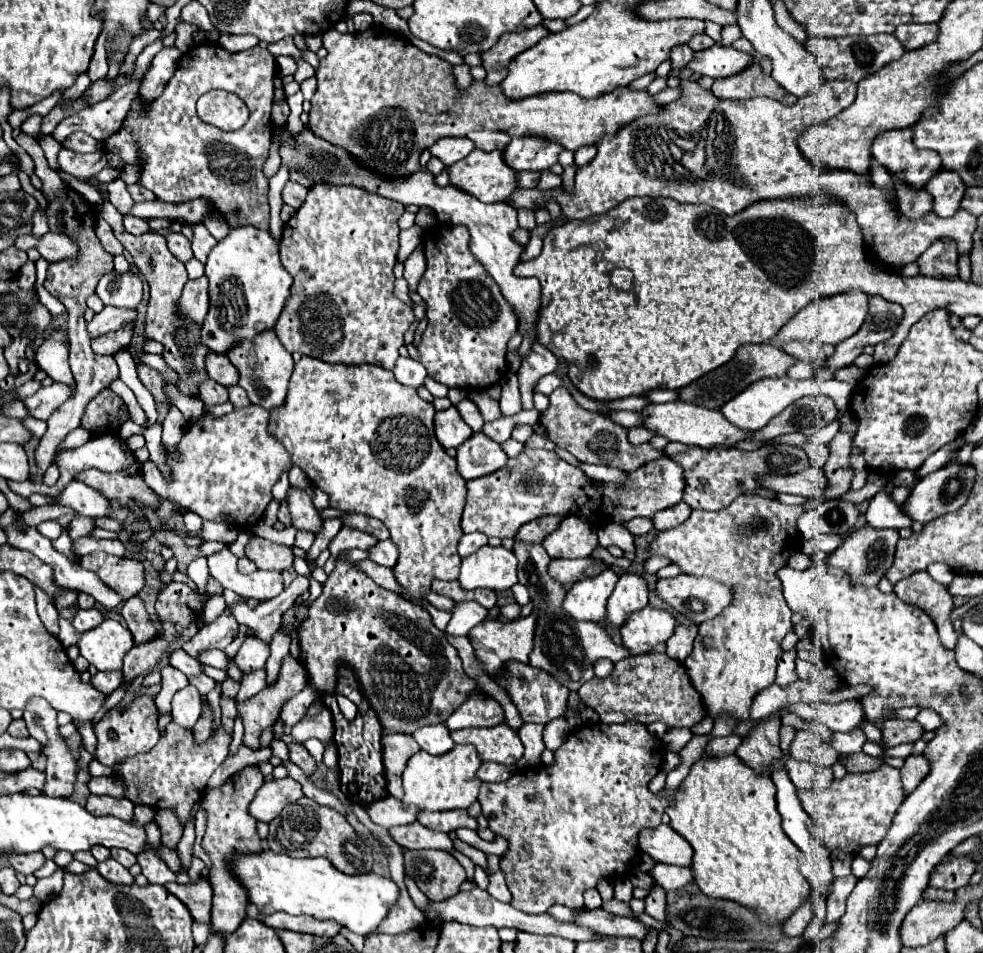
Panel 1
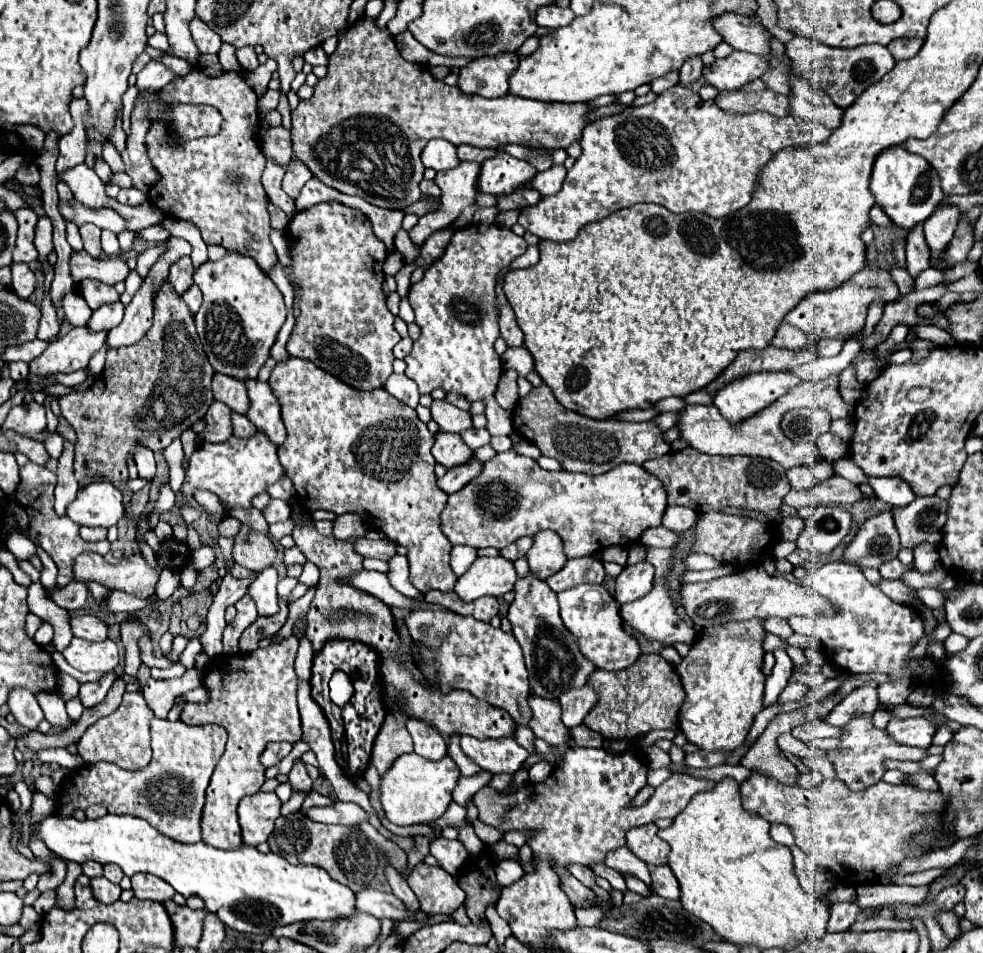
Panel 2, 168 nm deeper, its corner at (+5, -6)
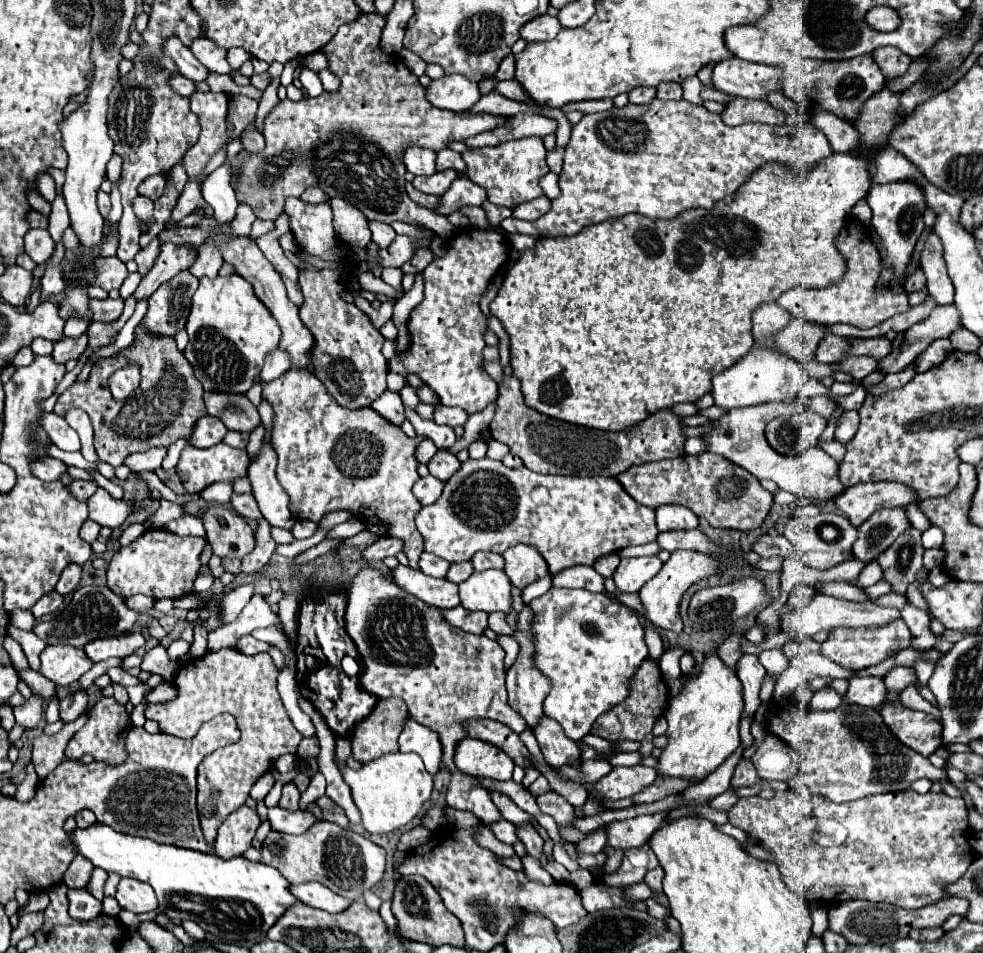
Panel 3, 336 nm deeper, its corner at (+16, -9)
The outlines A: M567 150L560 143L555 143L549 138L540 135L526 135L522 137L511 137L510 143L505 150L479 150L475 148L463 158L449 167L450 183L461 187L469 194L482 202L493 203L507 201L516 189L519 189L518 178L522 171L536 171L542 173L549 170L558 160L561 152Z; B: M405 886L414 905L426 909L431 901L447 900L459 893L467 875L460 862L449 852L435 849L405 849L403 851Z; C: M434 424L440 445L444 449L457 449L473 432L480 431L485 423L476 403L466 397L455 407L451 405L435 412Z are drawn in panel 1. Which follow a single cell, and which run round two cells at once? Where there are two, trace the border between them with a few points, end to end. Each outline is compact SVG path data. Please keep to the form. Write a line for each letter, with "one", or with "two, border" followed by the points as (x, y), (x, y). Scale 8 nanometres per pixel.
A: two, border (503, 151), (503, 159), (519, 172)
B: two, border (405, 875), (416, 884), (430, 901)
C: two, border (455, 407), (463, 421), (473, 431)

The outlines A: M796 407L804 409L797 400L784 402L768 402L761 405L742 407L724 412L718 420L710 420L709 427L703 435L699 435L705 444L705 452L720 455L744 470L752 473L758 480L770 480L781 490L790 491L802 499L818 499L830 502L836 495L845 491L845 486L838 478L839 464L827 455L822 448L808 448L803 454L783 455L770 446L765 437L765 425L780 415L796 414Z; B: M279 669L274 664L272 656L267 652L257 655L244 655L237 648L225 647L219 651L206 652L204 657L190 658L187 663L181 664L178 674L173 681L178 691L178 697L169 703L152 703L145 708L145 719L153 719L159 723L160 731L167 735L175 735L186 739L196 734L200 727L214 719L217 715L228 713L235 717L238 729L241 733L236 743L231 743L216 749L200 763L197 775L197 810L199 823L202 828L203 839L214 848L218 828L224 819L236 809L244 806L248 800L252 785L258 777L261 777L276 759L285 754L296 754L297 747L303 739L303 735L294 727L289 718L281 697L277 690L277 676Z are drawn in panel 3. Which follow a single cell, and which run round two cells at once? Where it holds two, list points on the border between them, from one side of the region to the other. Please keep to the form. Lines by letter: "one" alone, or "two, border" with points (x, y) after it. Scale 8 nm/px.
A: one
B: one

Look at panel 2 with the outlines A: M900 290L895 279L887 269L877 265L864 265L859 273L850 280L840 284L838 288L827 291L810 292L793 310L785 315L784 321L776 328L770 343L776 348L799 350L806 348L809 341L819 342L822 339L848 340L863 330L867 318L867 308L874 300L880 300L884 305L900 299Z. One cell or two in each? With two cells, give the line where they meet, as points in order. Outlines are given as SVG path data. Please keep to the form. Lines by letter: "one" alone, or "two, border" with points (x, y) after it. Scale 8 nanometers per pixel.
A: two, border (784, 321), (798, 327), (810, 340)

